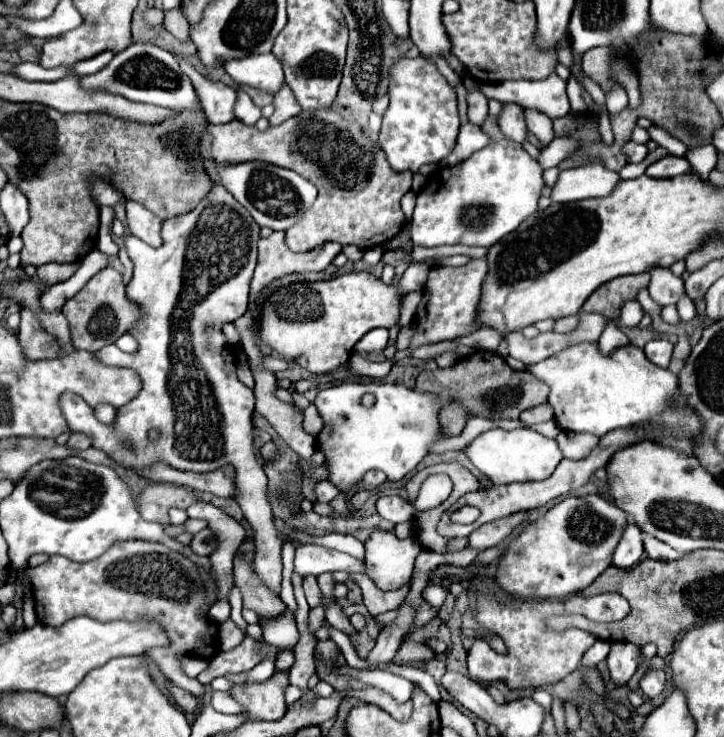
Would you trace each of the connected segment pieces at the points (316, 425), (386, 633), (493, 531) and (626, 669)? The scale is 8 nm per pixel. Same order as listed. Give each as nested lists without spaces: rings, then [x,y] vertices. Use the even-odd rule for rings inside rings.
[[[308,405],[308,409],[304,409],[302,413],[304,413],[304,431],[310,435],[318,435],[318,431],[322,431],[324,427],[318,409],[314,405]]]
[[[402,605],[400,611],[398,611],[396,623],[380,631],[374,649],[372,649],[372,651],[368,653],[368,657],[366,657],[366,663],[368,663],[368,665],[390,663],[390,661],[394,659],[400,643],[402,643],[404,637],[408,635],[412,621],[414,621],[414,609],[408,607],[408,605]]]
[[[522,511],[522,513],[514,513],[510,517],[502,517],[502,519],[496,519],[496,521],[490,521],[482,527],[478,527],[472,535],[470,535],[470,547],[476,547],[476,549],[488,549],[488,547],[494,547],[498,543],[502,543],[524,519],[526,519],[528,511]]]
[[[614,641],[612,651],[608,655],[608,667],[612,681],[616,685],[626,685],[626,681],[634,675],[640,659],[640,647],[626,641]]]

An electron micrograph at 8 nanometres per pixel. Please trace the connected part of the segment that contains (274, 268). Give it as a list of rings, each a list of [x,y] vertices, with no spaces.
[[[274,231],[270,237],[266,239],[260,239],[258,243],[258,267],[256,267],[256,273],[252,277],[252,283],[250,283],[250,299],[254,301],[254,297],[268,285],[272,283],[274,279],[282,277],[282,275],[288,275],[288,273],[306,273],[306,271],[322,271],[326,269],[332,259],[340,253],[342,245],[340,243],[324,243],[322,247],[314,247],[314,251],[306,251],[306,253],[294,253],[286,247],[284,243],[284,231]]]

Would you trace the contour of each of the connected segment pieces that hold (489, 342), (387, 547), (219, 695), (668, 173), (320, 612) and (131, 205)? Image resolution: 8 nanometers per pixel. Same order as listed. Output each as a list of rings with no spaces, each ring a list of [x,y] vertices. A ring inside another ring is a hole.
[[[481,327],[475,333],[456,339],[459,345],[474,346],[487,351],[496,351],[502,341],[502,336],[489,327]]]
[[[372,531],[366,541],[366,575],[380,591],[410,585],[414,559],[422,551],[414,537],[398,539],[388,531]]]
[[[214,691],[214,695],[212,695],[212,705],[214,705],[214,709],[220,711],[220,713],[232,713],[232,715],[242,713],[242,707],[240,707],[230,695],[226,695],[224,691]]]
[[[666,155],[662,157],[660,161],[652,163],[648,169],[646,169],[646,175],[650,177],[664,177],[664,179],[670,179],[670,177],[676,177],[676,175],[684,175],[688,171],[690,163],[686,159],[680,159],[680,157],[674,157],[674,155]]]
[[[316,607],[316,609],[310,609],[310,619],[308,619],[308,625],[310,625],[310,633],[314,633],[316,629],[320,629],[324,625],[324,607]]]
[[[128,201],[126,203],[126,221],[128,221],[128,229],[132,235],[142,239],[150,247],[162,245],[162,237],[160,237],[162,219],[158,215],[154,215],[152,211],[148,211],[146,207],[142,207],[140,203]]]

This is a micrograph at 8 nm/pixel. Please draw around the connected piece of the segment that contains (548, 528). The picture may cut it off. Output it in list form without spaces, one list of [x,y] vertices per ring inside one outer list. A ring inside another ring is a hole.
[[[584,495],[584,497],[566,497],[556,503],[546,515],[538,521],[530,523],[518,539],[514,539],[500,561],[500,569],[496,575],[496,583],[510,595],[520,599],[562,599],[570,597],[588,585],[594,583],[606,567],[612,563],[614,547],[618,545],[622,531],[628,523],[628,515],[616,507],[610,499],[600,495]]]

